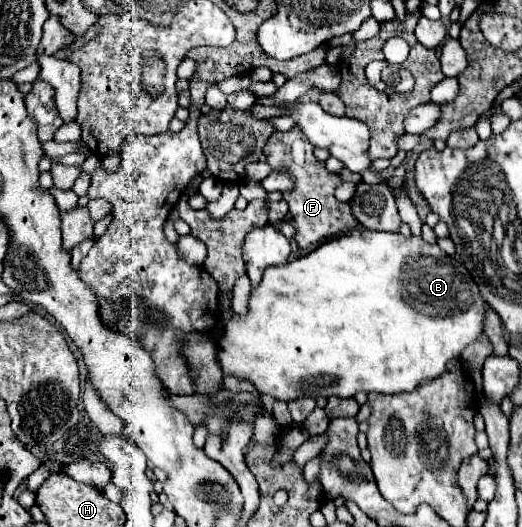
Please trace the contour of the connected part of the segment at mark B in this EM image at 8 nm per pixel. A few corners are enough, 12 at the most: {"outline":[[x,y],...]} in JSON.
{"outline":[[356,228],[218,340],[276,400],[398,394],[482,332],[456,258]]}

